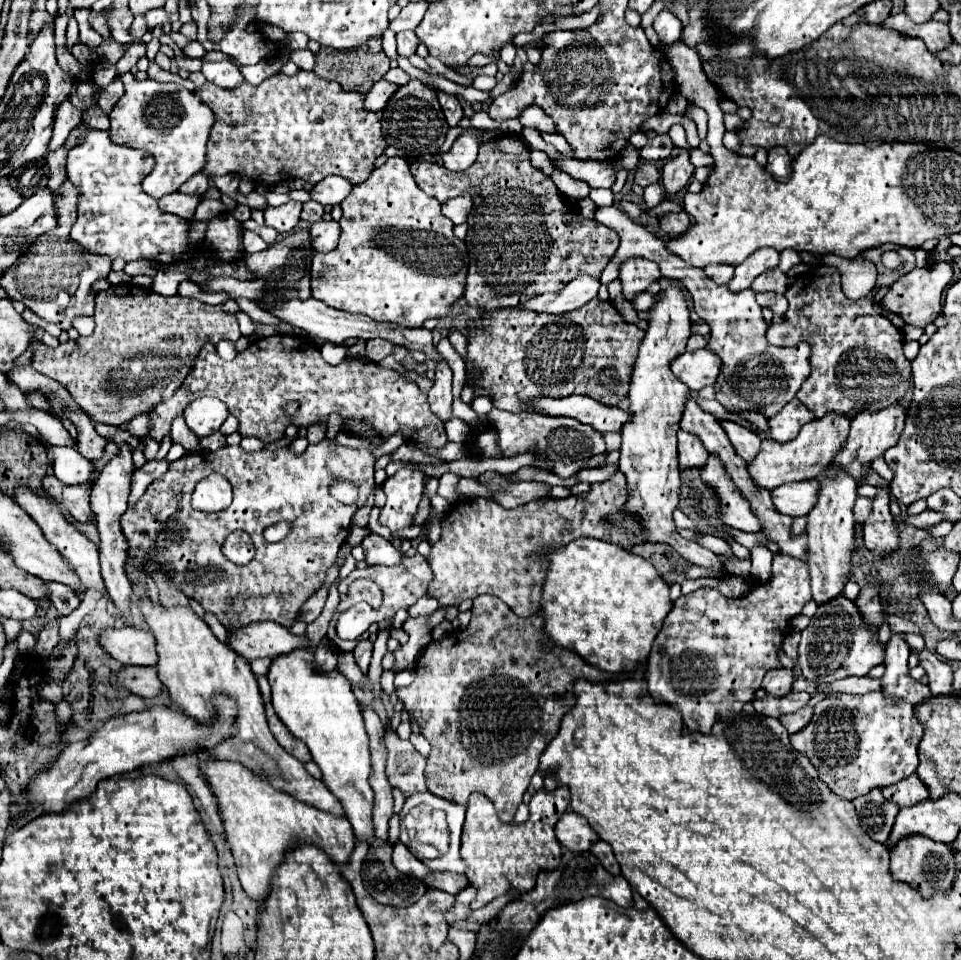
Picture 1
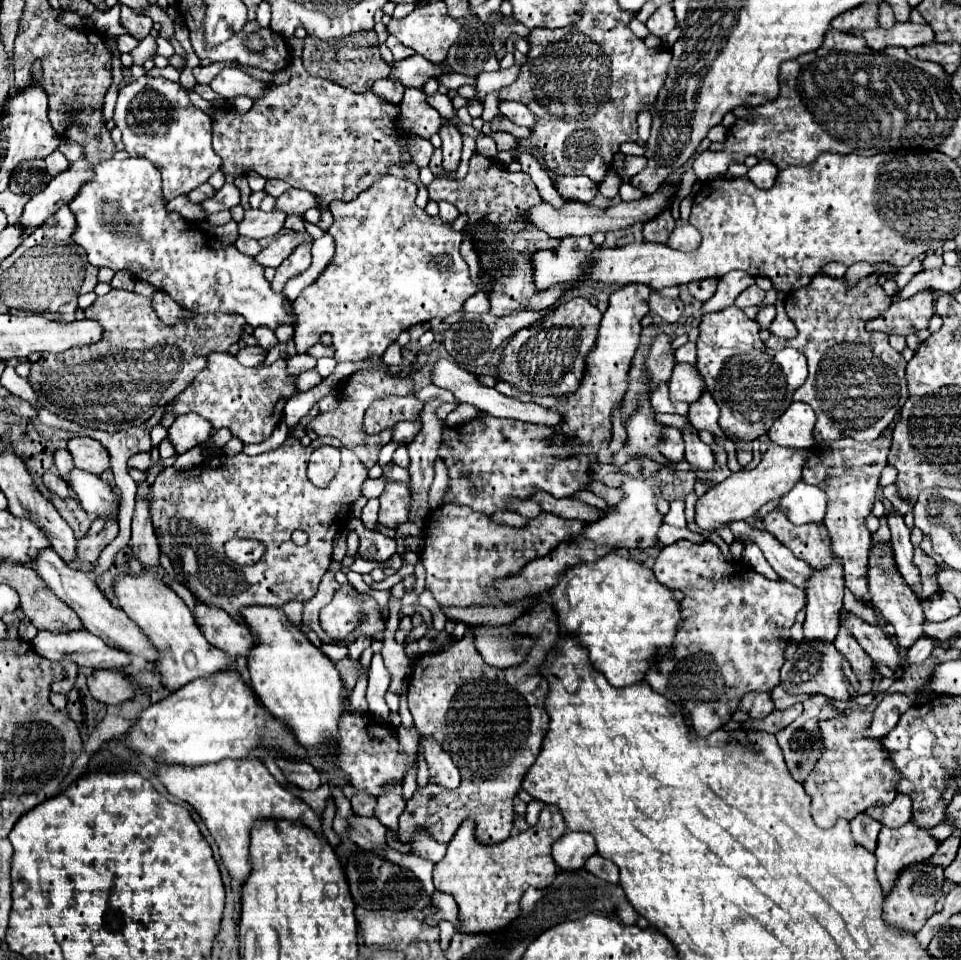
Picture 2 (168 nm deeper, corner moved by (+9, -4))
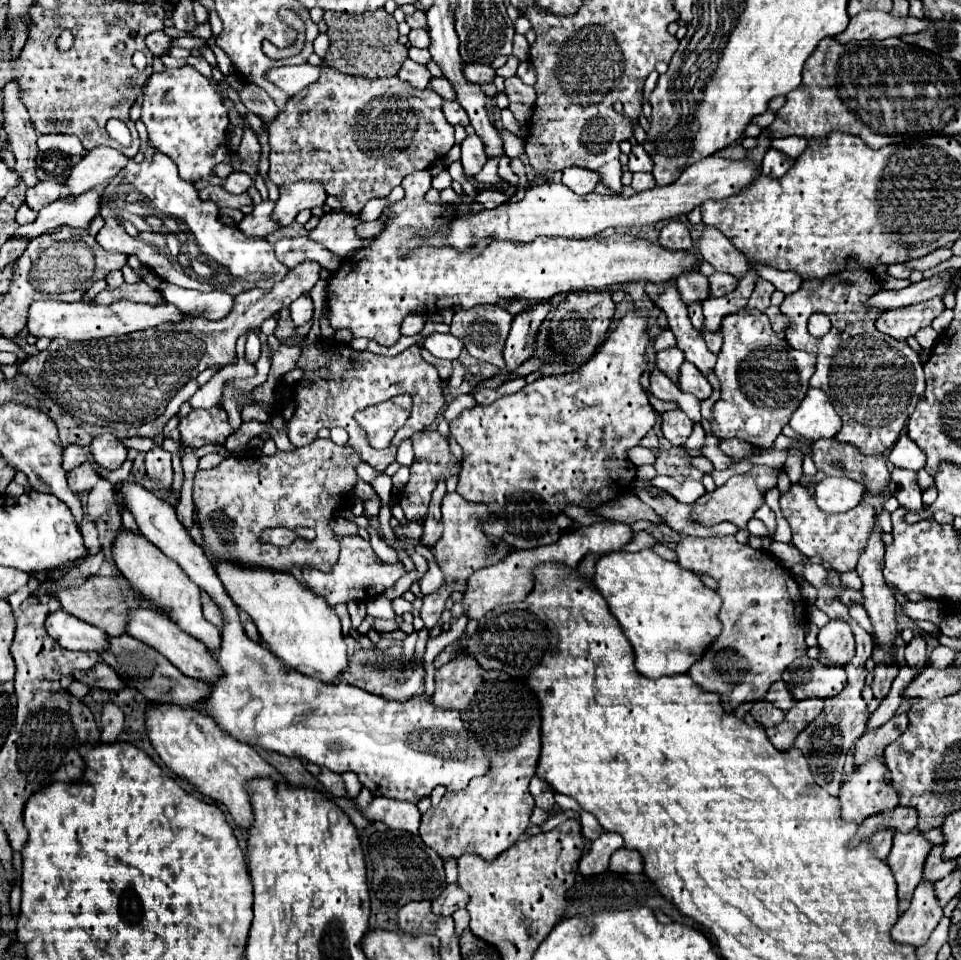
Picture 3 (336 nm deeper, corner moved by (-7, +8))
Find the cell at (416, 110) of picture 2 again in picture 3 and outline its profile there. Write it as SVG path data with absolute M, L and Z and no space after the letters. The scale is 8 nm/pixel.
M444 101L444 115L450 125L462 125L462 127L470 125L468 115L464 115L464 109L456 101Z

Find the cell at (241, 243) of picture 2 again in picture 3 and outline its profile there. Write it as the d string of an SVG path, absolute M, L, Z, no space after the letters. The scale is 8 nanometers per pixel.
M298 237L298 239L280 239L274 243L276 257L282 265L288 269L294 269L302 261L318 261L324 269L336 273L340 269L340 263L344 261L342 257L332 255L326 247L320 247L308 237Z

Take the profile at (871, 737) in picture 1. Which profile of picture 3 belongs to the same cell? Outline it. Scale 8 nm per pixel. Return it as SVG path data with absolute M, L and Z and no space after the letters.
M872 759L864 767L852 769L846 775L846 781L840 787L840 805L842 805L842 819L862 823L866 817L878 815L880 811L890 811L898 805L898 793L890 783L890 771L884 759Z

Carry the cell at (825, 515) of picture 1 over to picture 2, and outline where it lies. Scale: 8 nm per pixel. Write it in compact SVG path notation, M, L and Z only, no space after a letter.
M830 543L830 555L832 555L832 563L822 567L822 569L812 569L812 577L808 577L808 603L806 603L806 619L804 619L804 639L806 641L834 641L836 633L838 633L838 625L840 625L840 609L842 609L842 593L844 593L844 573L842 573L842 565L838 555L832 551L832 543Z

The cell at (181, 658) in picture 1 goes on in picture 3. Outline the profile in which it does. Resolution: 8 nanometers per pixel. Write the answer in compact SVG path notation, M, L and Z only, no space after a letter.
M122 531L120 535L116 535L116 539L112 543L112 557L114 557L114 563L120 569L120 573L130 581L130 585L138 593L152 599L160 607L166 607L170 619L182 631L186 631L192 637L200 639L210 651L218 651L220 631L212 623L208 623L204 619L204 615L202 615L200 587L188 579L184 569L174 559L166 557L156 545L148 543L148 539L144 539L138 533L132 533L132 531Z

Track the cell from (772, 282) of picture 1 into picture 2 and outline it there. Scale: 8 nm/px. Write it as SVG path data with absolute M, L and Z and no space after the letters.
M752 285L752 287L744 289L744 291L738 295L738 299L736 299L734 305L740 307L740 309L744 309L744 307L748 307L748 305L760 305L760 303L764 301L764 295L766 295L764 289L760 289L758 285Z

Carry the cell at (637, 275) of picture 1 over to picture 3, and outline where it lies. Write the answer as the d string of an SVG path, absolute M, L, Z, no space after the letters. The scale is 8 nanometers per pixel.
M632 311L618 321L616 331L610 333L606 343L584 367L576 367L576 371L564 375L542 377L518 393L498 397L490 405L464 409L460 417L450 423L450 433L464 451L456 491L466 501L488 505L490 519L484 525L484 533L492 545L504 541L512 549L534 549L554 543L560 539L560 529L554 527L556 517L564 513L566 505L592 509L630 491L636 479L636 465L628 459L628 449L640 445L640 439L656 423L648 395L638 383L646 369L646 345L646 317Z

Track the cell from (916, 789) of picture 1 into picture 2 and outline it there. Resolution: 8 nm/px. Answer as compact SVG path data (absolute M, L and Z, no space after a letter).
M898 793L892 803L884 807L868 807L866 813L888 827L900 827L912 817L912 799L904 793Z

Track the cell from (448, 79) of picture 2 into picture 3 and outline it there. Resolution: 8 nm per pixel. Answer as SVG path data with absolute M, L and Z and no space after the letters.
M518 77L506 79L506 95L508 95L510 103L528 103L528 105L536 103L534 87L524 85Z

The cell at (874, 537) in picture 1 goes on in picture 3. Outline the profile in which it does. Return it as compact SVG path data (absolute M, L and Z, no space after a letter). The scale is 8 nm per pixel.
M914 637L908 645L906 645L906 655L904 655L904 663L912 669L916 669L918 673L928 665L928 657L926 657L926 643L922 637Z

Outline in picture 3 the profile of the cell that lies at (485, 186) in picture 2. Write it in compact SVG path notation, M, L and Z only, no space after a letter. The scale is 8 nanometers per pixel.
M542 301L542 303L534 305L532 309L522 311L520 315L514 317L512 329L510 329L510 335L506 339L506 347L502 353L504 363L506 363L506 371L500 371L502 375L514 375L518 371L518 367L526 359L532 357L538 329L540 329L542 321L546 319L548 311L550 311L550 301Z

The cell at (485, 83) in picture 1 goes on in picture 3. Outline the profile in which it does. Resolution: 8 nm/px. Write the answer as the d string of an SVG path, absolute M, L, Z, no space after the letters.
M432 77L430 87L432 87L436 93L440 93L440 95L442 95L446 101L454 97L454 89L452 89L452 85L450 85L450 83L448 83L444 77Z

